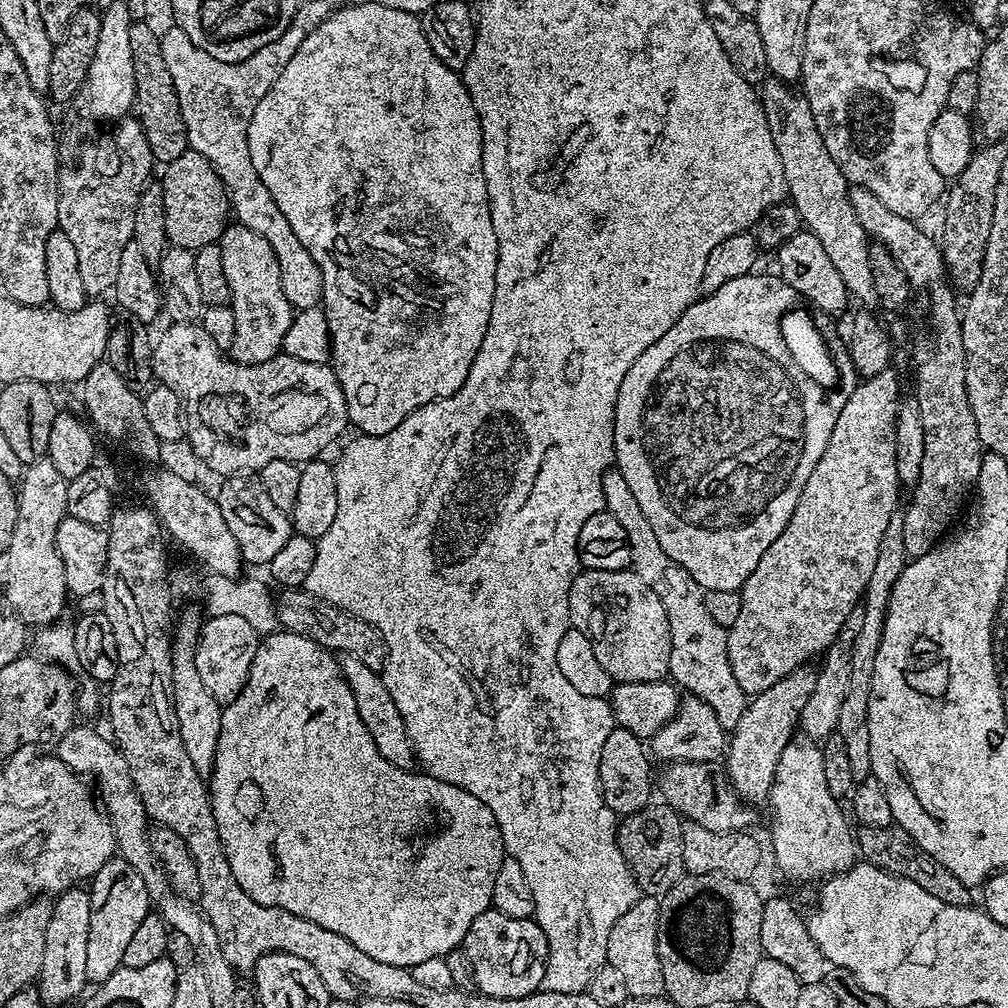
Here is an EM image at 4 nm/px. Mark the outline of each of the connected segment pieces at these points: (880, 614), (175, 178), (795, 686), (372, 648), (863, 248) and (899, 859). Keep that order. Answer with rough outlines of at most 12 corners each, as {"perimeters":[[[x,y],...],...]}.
{"perimeters":[[[890,518],[864,591],[850,690],[835,735],[857,781],[870,766],[870,686],[890,594],[906,557]],[[191,150],[163,165],[171,247],[217,243],[224,183]],[[817,669],[794,670],[745,703],[726,744],[728,781],[768,800]],[[303,590],[275,601],[283,631],[354,654],[380,672],[388,647],[374,626]],[[758,95],[787,199],[853,301],[877,303],[870,237],[807,100]],[[898,827],[855,833],[867,863],[918,882],[950,906],[973,903],[969,885]]]}

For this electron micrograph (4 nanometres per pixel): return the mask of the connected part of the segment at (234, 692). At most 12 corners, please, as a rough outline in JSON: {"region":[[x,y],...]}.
{"region":[[234,614],[208,616],[196,665],[223,706],[246,686],[260,633]]}

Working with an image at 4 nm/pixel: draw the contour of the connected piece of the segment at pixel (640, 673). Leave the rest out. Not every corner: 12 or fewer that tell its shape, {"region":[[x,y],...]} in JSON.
{"region":[[586,568],[571,627],[613,681],[668,676],[670,626],[638,574]]}

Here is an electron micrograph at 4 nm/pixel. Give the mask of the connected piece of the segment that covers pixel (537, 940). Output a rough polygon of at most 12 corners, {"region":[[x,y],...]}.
{"region":[[497,908],[474,918],[462,950],[494,998],[544,983],[548,943],[535,919]]}

